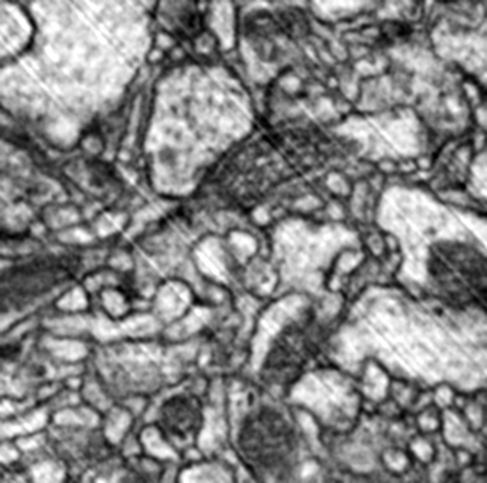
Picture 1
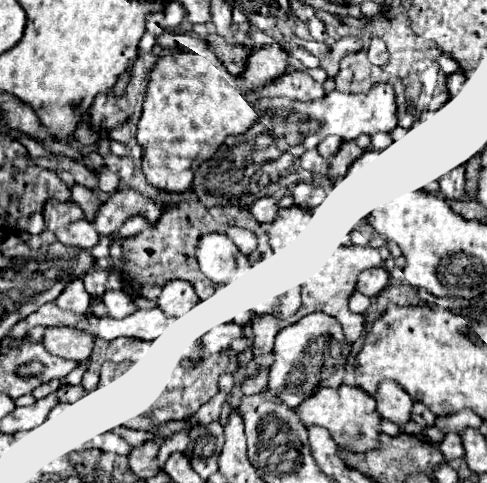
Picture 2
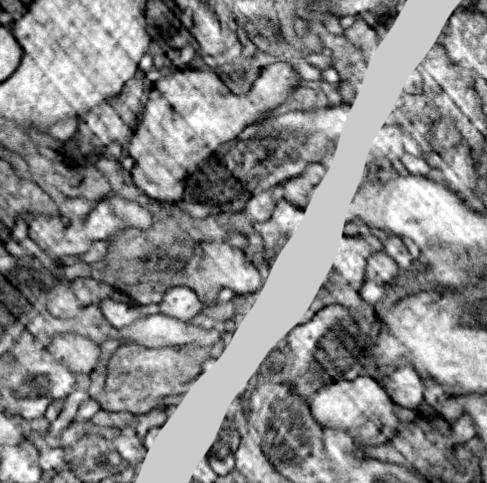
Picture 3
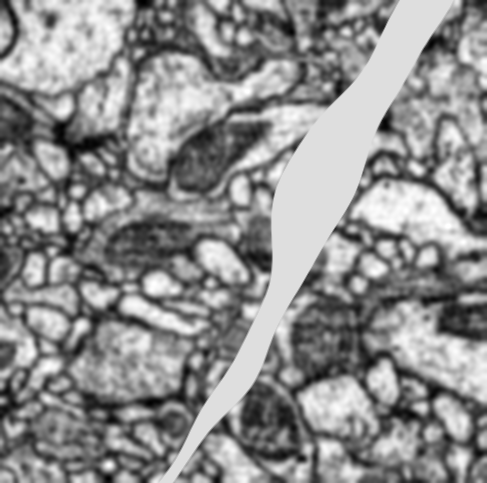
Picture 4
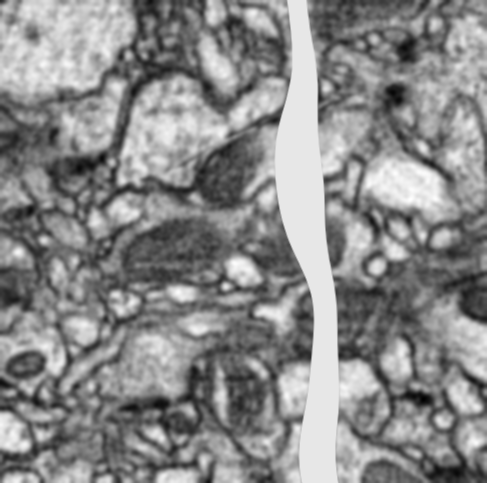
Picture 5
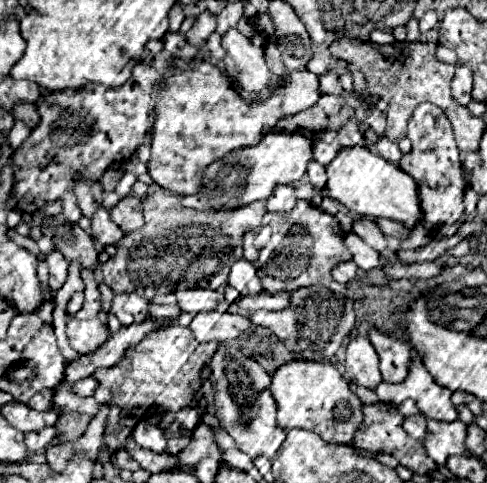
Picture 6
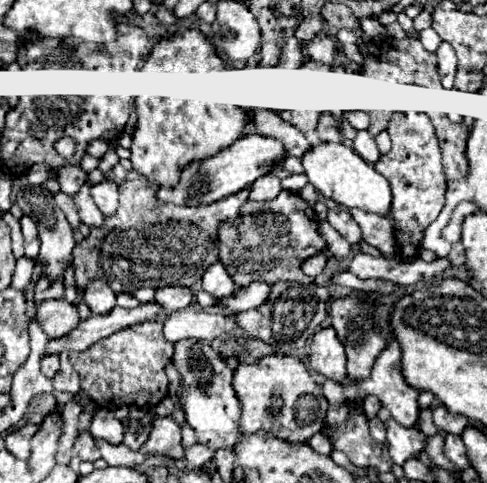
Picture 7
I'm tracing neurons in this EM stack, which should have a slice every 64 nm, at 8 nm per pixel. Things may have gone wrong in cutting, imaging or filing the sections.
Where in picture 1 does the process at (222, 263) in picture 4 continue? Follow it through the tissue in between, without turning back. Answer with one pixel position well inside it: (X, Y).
(215, 261)

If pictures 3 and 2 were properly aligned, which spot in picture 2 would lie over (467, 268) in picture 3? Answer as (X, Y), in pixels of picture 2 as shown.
(446, 270)

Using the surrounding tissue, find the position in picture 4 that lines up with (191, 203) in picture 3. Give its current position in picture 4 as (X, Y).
(175, 187)

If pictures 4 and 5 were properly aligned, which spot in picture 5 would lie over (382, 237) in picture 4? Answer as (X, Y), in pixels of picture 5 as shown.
(393, 219)

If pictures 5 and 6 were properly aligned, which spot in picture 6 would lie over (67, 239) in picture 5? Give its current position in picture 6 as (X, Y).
(69, 245)

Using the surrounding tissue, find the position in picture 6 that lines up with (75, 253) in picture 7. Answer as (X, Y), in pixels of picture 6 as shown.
(102, 272)

